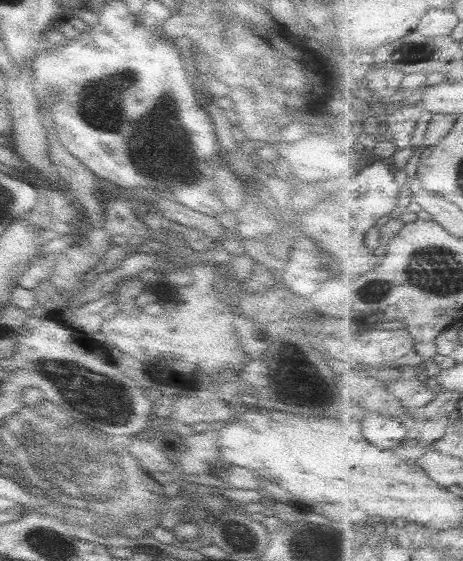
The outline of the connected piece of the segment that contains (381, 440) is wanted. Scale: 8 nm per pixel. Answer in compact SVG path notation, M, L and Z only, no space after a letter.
M365 412L362 435L380 449L392 449L402 445L409 429L400 421L385 416L380 412Z

